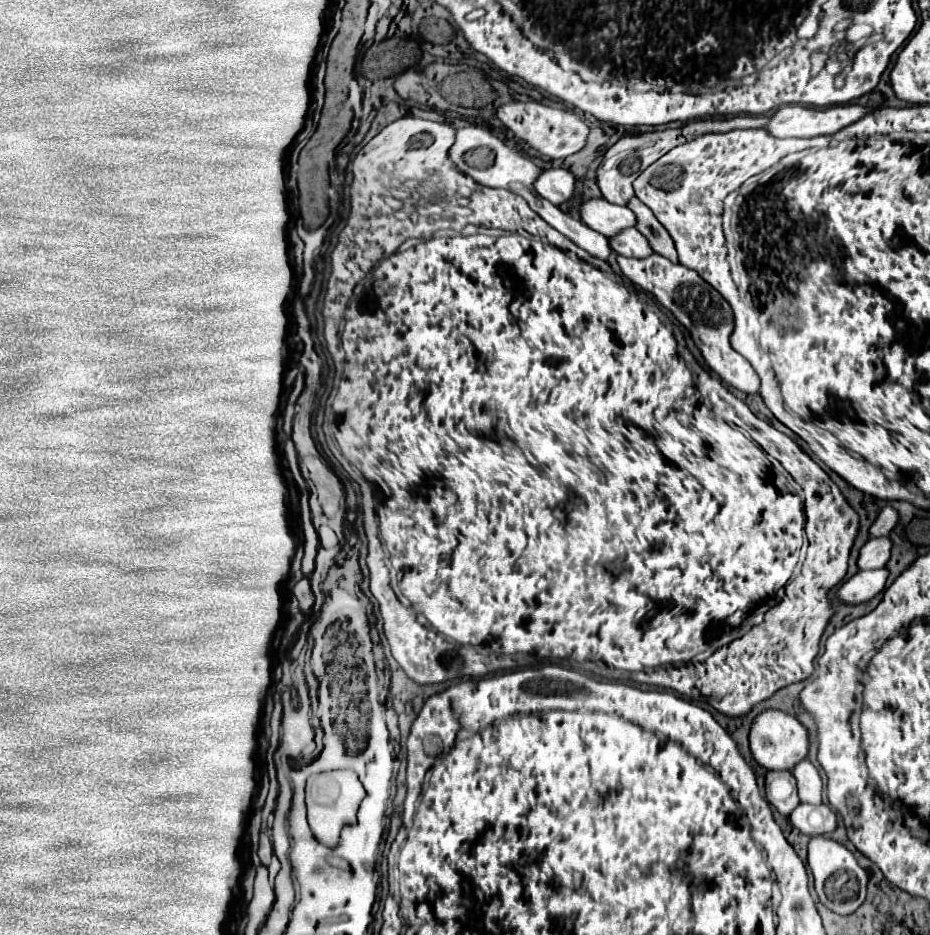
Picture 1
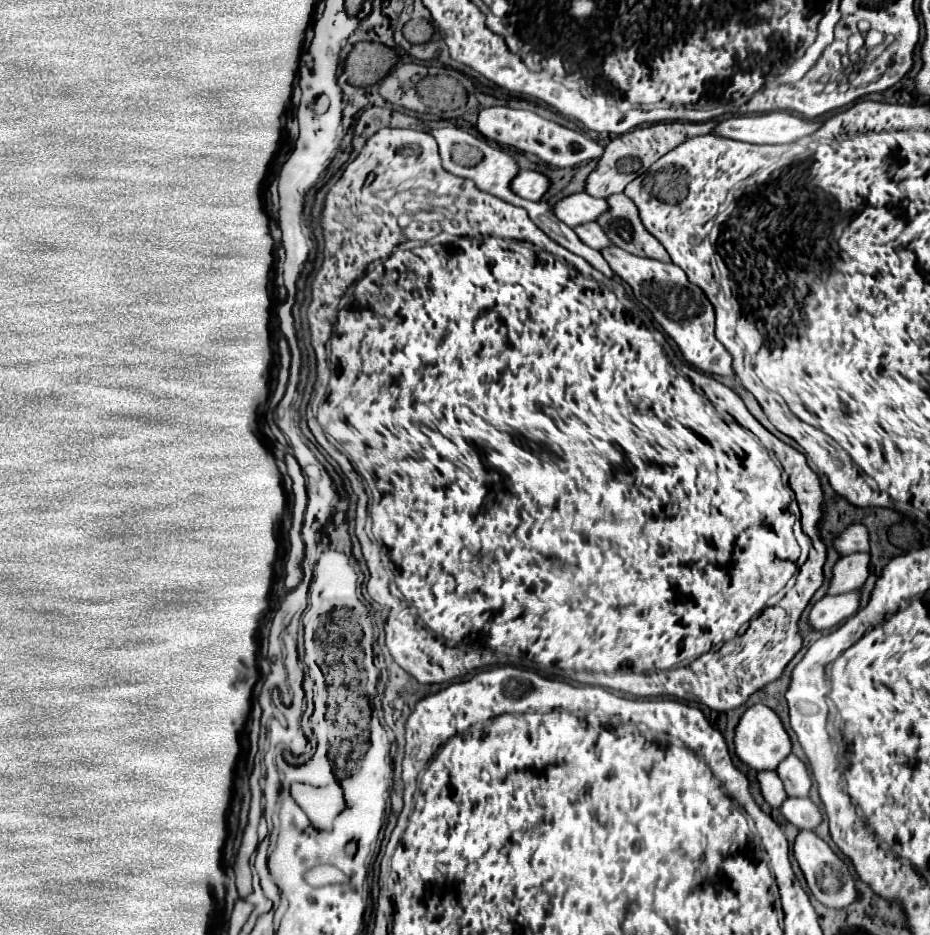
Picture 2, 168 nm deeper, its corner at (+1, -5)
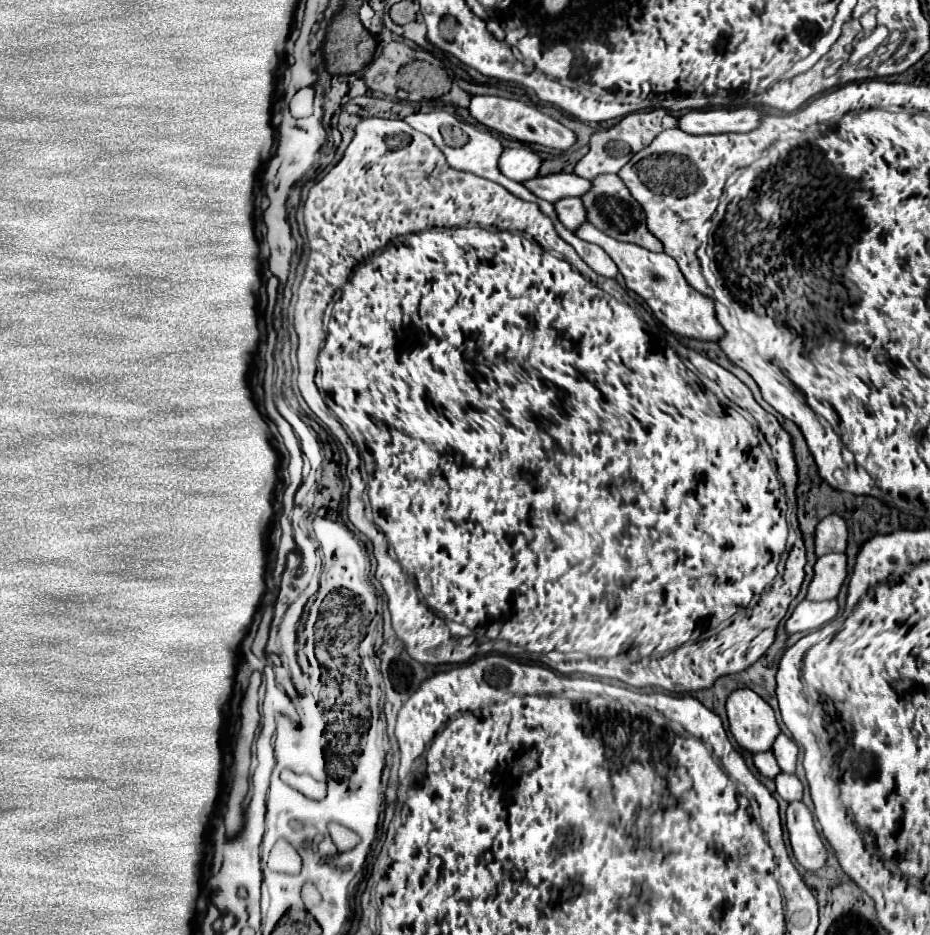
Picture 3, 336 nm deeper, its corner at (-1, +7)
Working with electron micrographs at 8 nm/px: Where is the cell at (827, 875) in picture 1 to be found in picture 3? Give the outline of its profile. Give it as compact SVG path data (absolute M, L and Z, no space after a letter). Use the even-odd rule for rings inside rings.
M803 802L789 804L787 830L789 830L789 842L791 842L797 862L809 872L817 872L825 868L827 848L821 836L817 834L813 814L809 812L809 808Z

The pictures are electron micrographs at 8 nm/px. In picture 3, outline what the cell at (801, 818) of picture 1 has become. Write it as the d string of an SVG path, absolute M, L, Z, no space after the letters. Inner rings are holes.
M779 774L775 778L777 784L777 792L785 802L799 802L803 798L803 784L797 776L787 776L787 774Z

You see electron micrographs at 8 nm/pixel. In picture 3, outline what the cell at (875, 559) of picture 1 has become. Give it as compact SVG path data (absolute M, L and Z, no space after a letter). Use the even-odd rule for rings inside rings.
M825 554L815 564L815 578L809 586L809 600L831 600L839 594L847 578L847 556L845 554Z

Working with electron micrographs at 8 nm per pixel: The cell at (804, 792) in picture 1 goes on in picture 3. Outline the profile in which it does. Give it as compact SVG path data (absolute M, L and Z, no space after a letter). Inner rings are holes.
M779 734L777 740L775 740L775 744L773 744L773 754L777 758L777 764L779 764L781 772L795 774L799 748L797 748L797 744L791 738L787 738L785 734Z

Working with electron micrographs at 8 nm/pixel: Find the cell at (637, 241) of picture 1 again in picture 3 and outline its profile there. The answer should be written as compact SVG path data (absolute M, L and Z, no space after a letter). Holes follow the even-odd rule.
M567 198L567 200L559 200L559 204L555 204L555 210L559 214L559 220L571 230L575 232L581 224L585 224L587 220L587 212L583 208L581 200L575 198Z

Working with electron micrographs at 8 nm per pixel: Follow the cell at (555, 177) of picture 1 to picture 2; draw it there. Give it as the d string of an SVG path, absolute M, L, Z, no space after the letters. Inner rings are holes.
M519 170L517 176L511 180L511 190L527 200L541 200L541 196L549 188L549 178L537 170Z

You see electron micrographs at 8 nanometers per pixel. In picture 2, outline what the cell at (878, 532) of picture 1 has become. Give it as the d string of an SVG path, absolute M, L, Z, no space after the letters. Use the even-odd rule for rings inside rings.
M851 524L839 536L833 538L833 546L839 556L847 556L853 552L869 552L867 528L863 524Z

